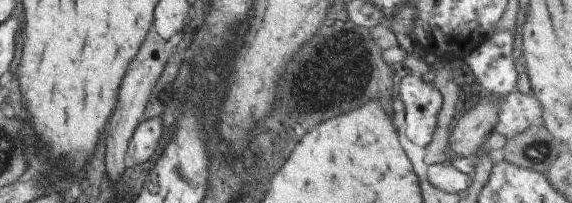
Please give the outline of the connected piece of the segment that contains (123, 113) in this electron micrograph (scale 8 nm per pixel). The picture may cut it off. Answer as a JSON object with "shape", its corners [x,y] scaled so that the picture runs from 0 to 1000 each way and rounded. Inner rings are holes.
{"shape":[[[269,128],[266,148],[259,158],[259,187],[255,207],[248,217],[238,296],[227,315],[217,394],[213,394],[213,424],[210,424],[210,483],[206,483],[206,522],[199,542],[199,571],[192,581],[192,611],[189,611],[189,680],[185,680],[185,818],[189,818],[191,877],[199,887],[210,887],[217,837],[224,818],[222,729],[234,650],[234,631],[241,621],[252,586],[252,537],[255,532],[255,502],[259,502],[259,473],[273,414],[273,394],[280,384],[287,325],[294,296],[294,241],[287,236],[287,197],[276,187]]]}

